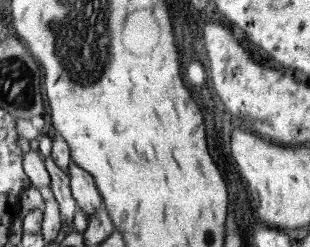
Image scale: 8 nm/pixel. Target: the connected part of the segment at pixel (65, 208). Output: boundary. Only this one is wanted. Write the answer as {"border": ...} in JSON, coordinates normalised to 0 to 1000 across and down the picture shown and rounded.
{"border":[[[155,640],[142,656],[165,721],[165,769],[194,830],[200,903],[213,899],[232,923],[232,891],[245,866],[252,822],[229,781],[226,717],[181,664],[171,640]]]}

